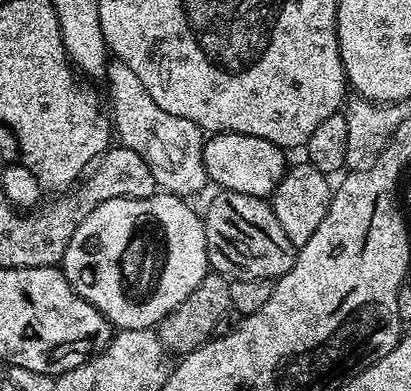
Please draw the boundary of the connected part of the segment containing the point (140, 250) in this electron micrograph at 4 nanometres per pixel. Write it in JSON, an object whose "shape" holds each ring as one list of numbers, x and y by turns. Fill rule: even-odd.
{"shape":[[160,190,154,196,148,196,147,198,111,198,107,202,103,202,103,206,95,206,95,210,91,210,91,214,87,214,87,218,83,218,83,222,75,230,59,267,64,272,69,285,87,302,91,302,97,307,109,319,114,329,139,330,140,328,153,328,160,325,161,319,171,310,175,310,175,306,179,306,179,302,183,302,183,298,187,298,187,294,191,294,191,290,195,290,195,286,199,286,199,282,203,282,203,278,209,275,211,269,207,258,205,222,199,215,198,209,196,212,189,204,192,203,188,199]]}

